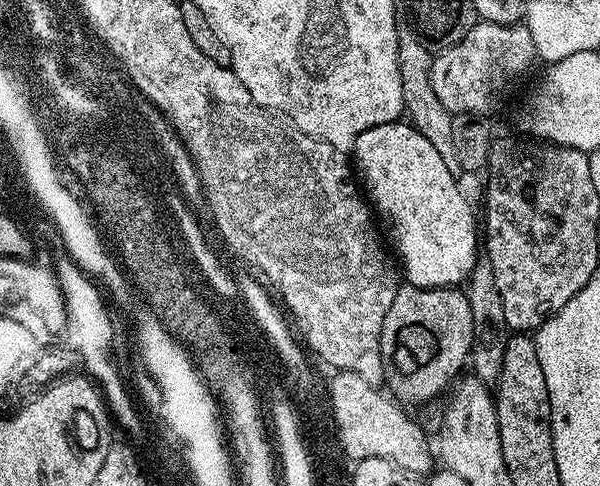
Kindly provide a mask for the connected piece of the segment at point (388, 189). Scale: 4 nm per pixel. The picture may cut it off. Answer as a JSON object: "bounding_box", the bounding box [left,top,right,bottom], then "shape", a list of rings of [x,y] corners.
{"bounding_box":[354,121,478,289],"shape":[[[408,121],[366,129],[366,133],[356,139],[355,155],[354,167],[358,172],[359,182],[382,227],[384,222],[383,230],[390,247],[392,242],[391,250],[400,254],[398,263],[402,268],[403,278],[405,275],[408,278],[405,280],[411,286],[425,289],[452,289],[463,284],[478,258],[478,219],[477,216],[476,219],[472,216],[472,207],[468,204],[467,197],[460,192],[460,187],[448,168],[451,167],[449,160],[444,159],[442,153],[438,153],[438,149],[434,149],[434,145],[430,145],[430,141],[426,141],[426,137],[422,137],[422,133]]]}

